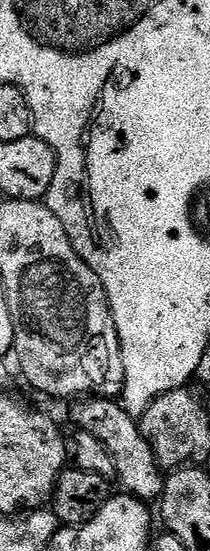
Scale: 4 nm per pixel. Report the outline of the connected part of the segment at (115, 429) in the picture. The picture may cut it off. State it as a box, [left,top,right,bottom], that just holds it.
[72,396,165,503]

